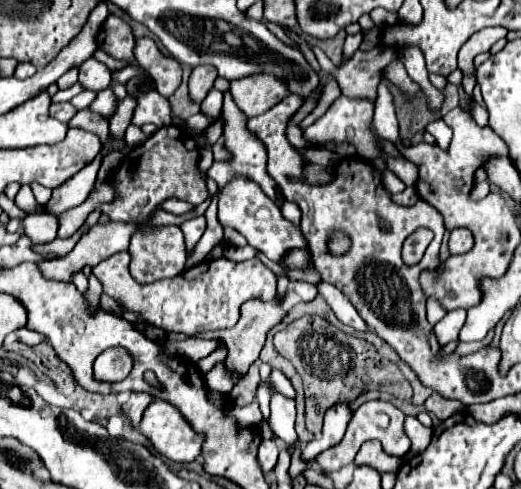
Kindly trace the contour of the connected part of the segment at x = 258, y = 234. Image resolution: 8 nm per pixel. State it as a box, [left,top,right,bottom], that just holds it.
[218,176,322,284]

